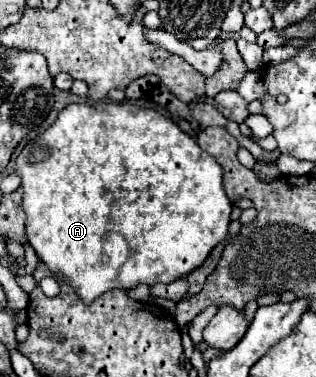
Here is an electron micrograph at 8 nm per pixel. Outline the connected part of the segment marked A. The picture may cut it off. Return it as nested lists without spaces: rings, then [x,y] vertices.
[[[129,101],[98,103],[98,105],[72,103],[60,111],[52,127],[48,127],[42,135],[38,135],[20,151],[16,165],[18,165],[16,173],[20,177],[22,187],[22,209],[26,213],[28,243],[34,247],[38,259],[46,263],[54,275],[62,275],[62,279],[68,285],[72,285],[72,289],[80,295],[84,303],[92,303],[96,297],[100,297],[110,289],[132,289],[140,283],[156,285],[180,279],[182,275],[188,275],[196,267],[200,267],[204,259],[210,255],[210,251],[228,235],[232,203],[222,187],[222,167],[212,155],[204,153],[190,135],[180,131],[180,127],[174,121],[160,115],[156,109],[142,109],[141,106]]]

